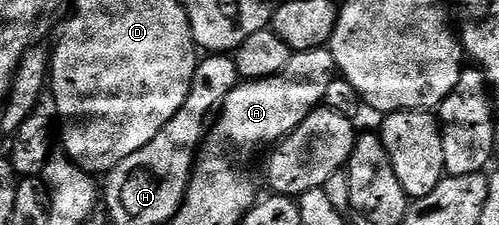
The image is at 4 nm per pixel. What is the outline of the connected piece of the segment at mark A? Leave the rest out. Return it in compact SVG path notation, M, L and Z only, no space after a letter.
M318 47L308 51L296 51L292 54L289 65L281 73L277 73L268 79L253 79L250 81L240 81L233 90L223 98L219 115L219 135L227 143L232 143L239 151L255 151L258 147L274 145L279 140L296 131L309 117L312 111L322 104L325 97L325 89L329 81L336 78L337 68L335 59L331 56L327 47Z

